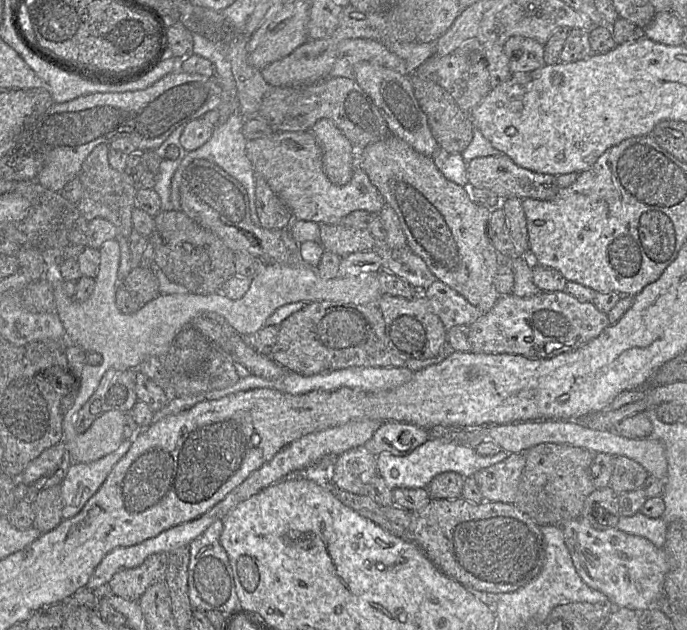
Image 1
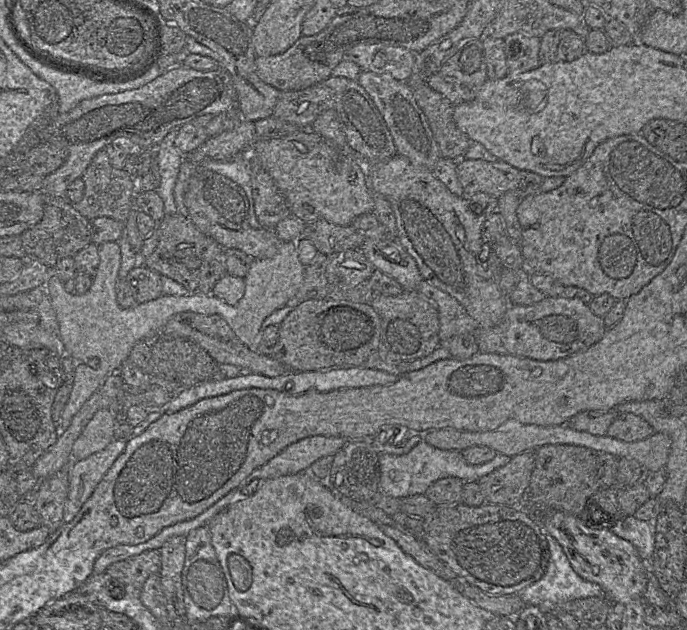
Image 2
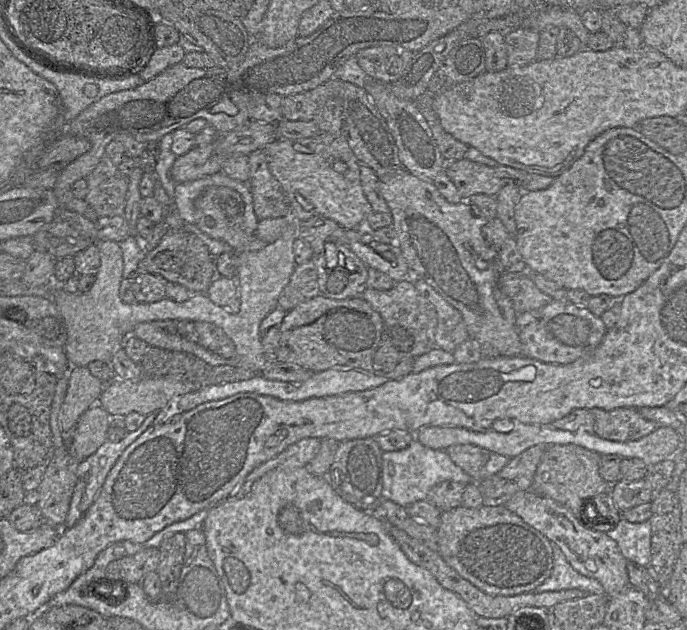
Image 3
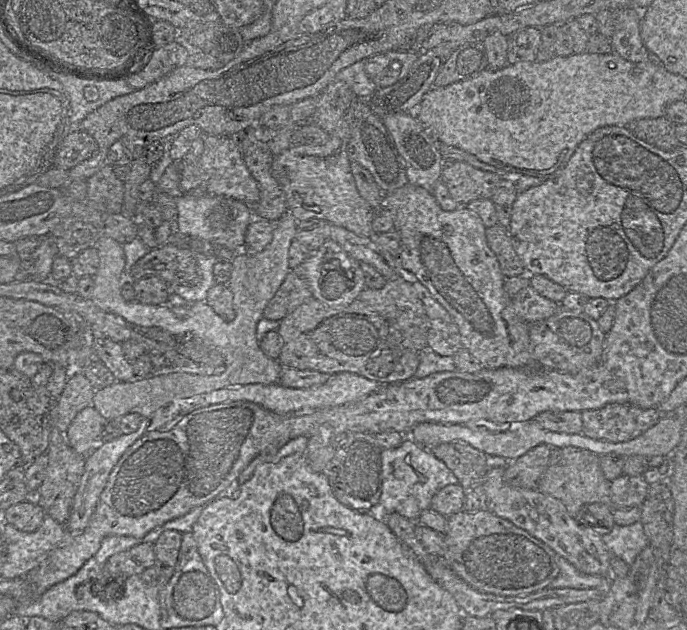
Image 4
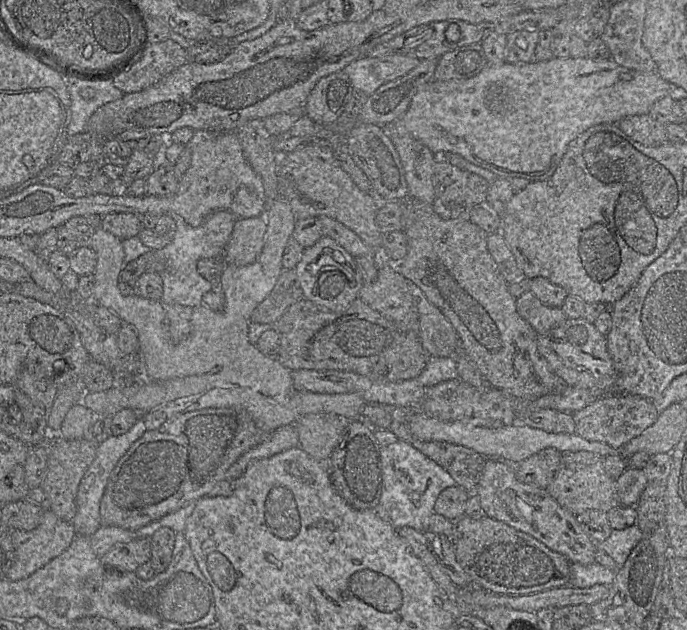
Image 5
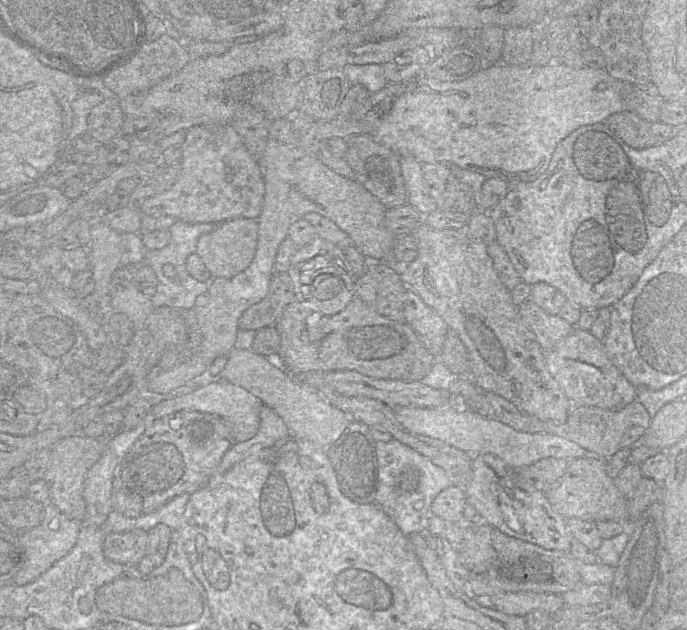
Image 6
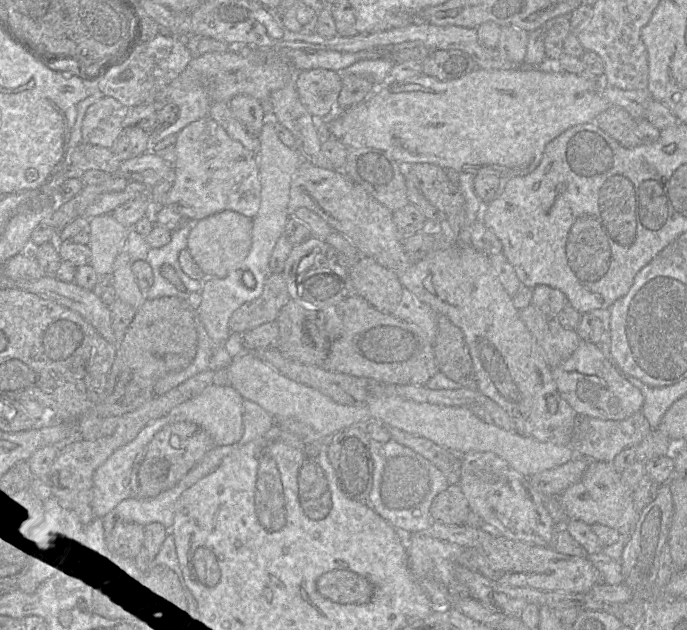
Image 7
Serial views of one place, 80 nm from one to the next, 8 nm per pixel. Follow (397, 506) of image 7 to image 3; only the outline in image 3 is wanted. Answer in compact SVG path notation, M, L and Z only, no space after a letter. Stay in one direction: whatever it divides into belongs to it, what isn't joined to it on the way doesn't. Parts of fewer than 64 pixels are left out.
M414 439L402 450L382 453L382 499L406 507L416 501L426 500L435 485L447 480L463 485L472 482L471 477L452 461L445 450L431 449Z

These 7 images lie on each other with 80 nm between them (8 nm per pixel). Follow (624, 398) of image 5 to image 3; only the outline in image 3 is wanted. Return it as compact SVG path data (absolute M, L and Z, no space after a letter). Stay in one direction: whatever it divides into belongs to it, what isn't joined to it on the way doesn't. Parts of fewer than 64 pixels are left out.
M589 409L594 416L593 433L603 439L628 442L653 432L658 424L644 418L637 409Z

